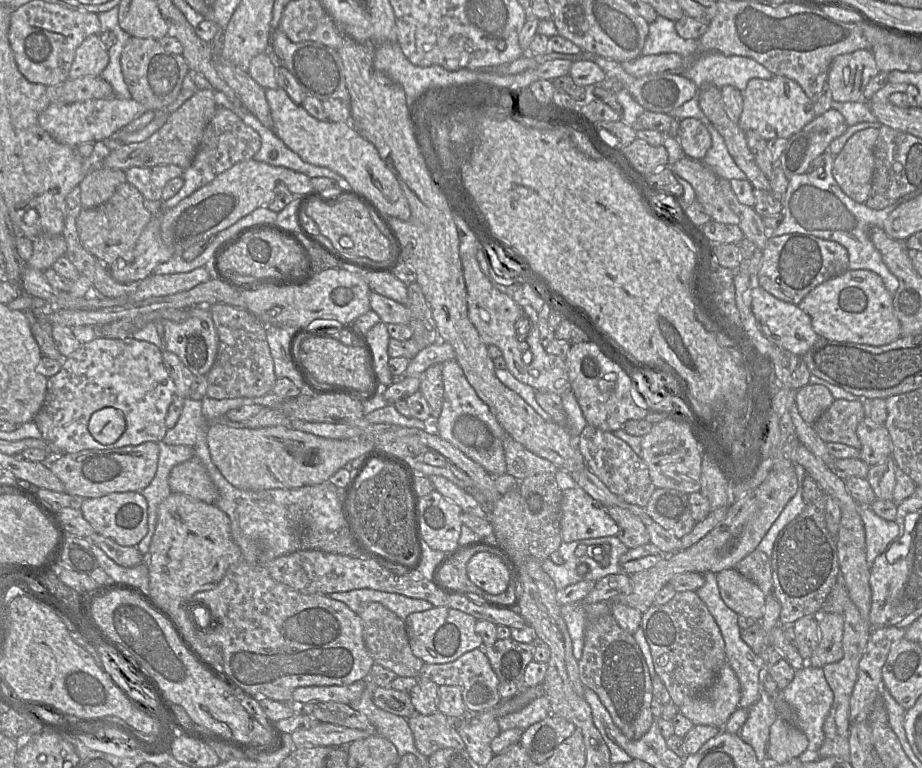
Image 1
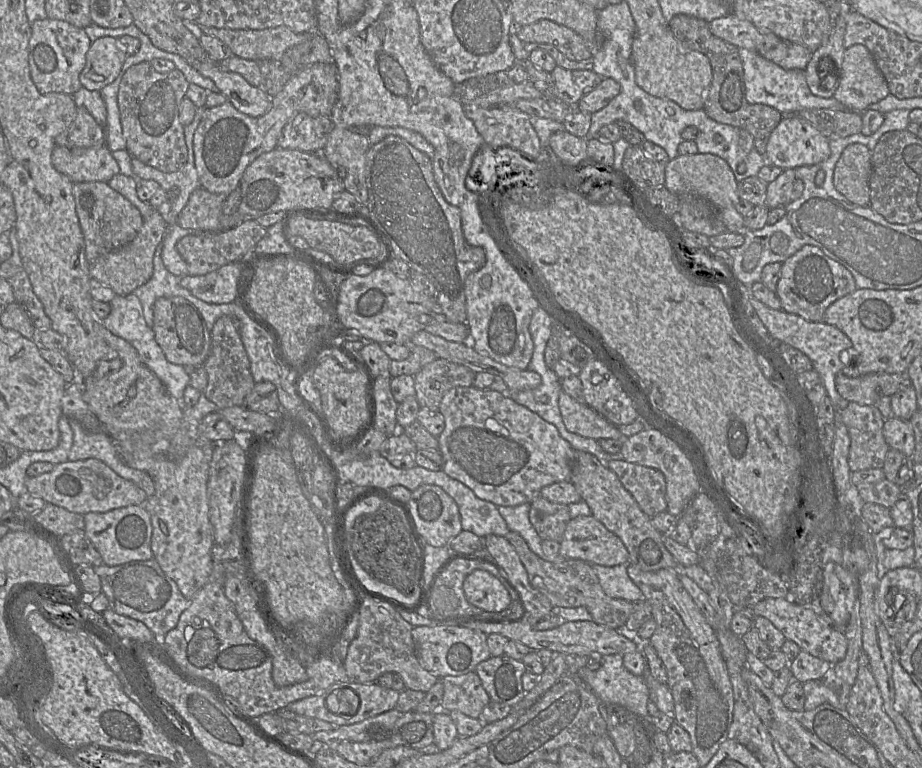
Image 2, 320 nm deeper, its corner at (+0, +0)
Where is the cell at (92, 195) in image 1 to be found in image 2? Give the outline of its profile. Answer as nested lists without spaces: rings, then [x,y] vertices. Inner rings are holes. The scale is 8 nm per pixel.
[[[105,182],[73,184],[76,214],[84,237],[85,255],[89,264],[102,255],[126,246],[135,239],[142,227],[143,217],[129,200]]]

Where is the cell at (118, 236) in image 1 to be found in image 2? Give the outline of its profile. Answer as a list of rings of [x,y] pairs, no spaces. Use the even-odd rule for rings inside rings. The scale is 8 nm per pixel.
[[[153,210],[149,217],[143,219],[142,227],[133,241],[126,246],[100,256],[89,264],[91,278],[112,289],[116,295],[126,296],[147,283],[153,274],[154,254],[157,246],[163,241],[166,222],[158,210]]]

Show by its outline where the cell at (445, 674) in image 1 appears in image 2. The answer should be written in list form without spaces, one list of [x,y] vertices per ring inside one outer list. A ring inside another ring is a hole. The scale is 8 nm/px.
[[[476,672],[460,676],[445,676],[439,680],[444,685],[440,704],[444,710],[457,710],[473,719],[479,719],[484,707],[491,701]]]

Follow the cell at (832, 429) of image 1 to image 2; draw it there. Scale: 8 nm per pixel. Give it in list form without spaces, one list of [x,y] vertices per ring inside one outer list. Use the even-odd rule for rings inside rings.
[[[849,402],[840,414],[851,440],[848,457],[851,471],[882,469],[890,447],[883,435],[886,420],[881,412],[875,405]]]

